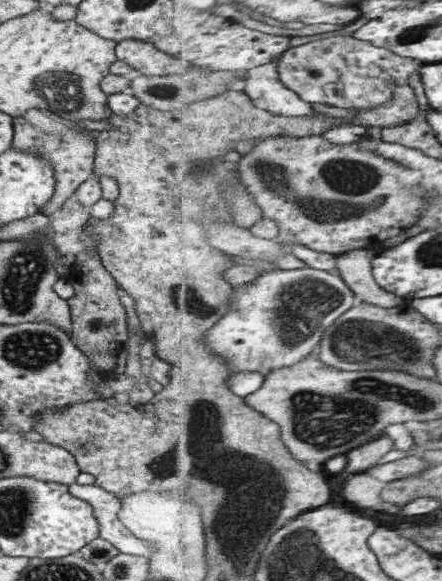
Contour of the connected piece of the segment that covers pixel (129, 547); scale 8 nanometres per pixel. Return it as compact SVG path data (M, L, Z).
M71 483L67 491L78 499L86 501L93 508L93 516L97 518L99 538L108 541L118 553L145 557L145 551L153 551L151 544L135 538L132 533L117 519L120 500L100 487Z

